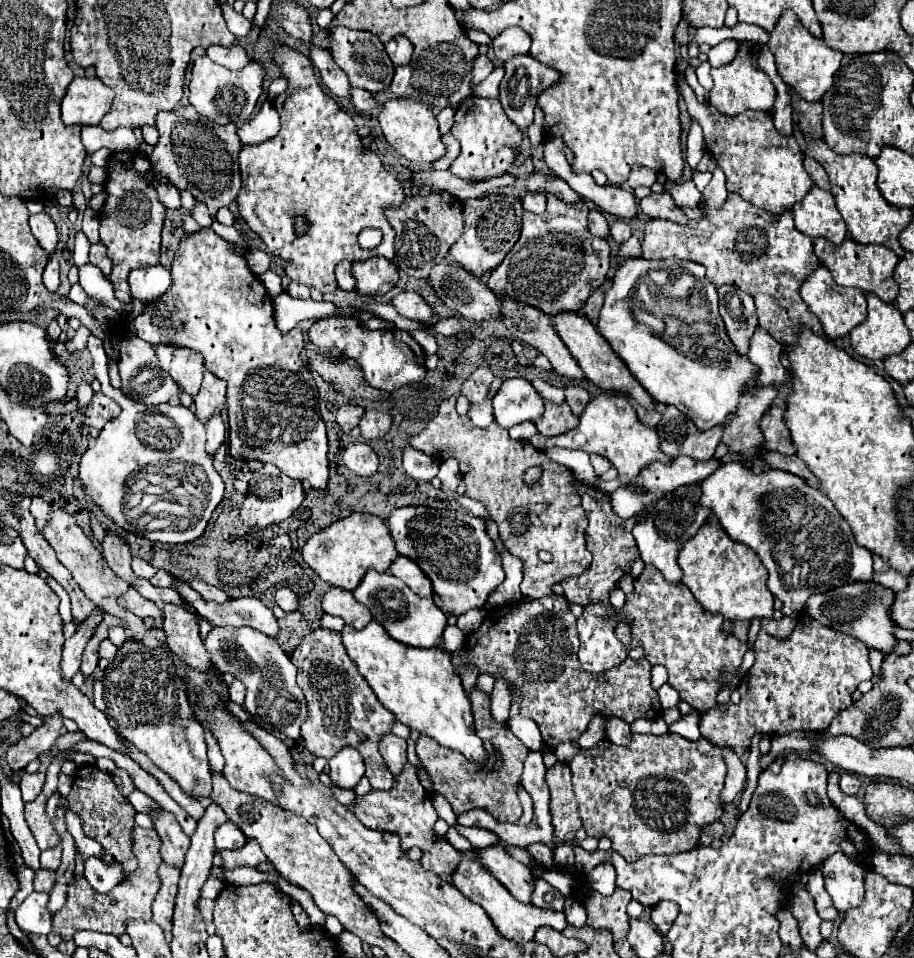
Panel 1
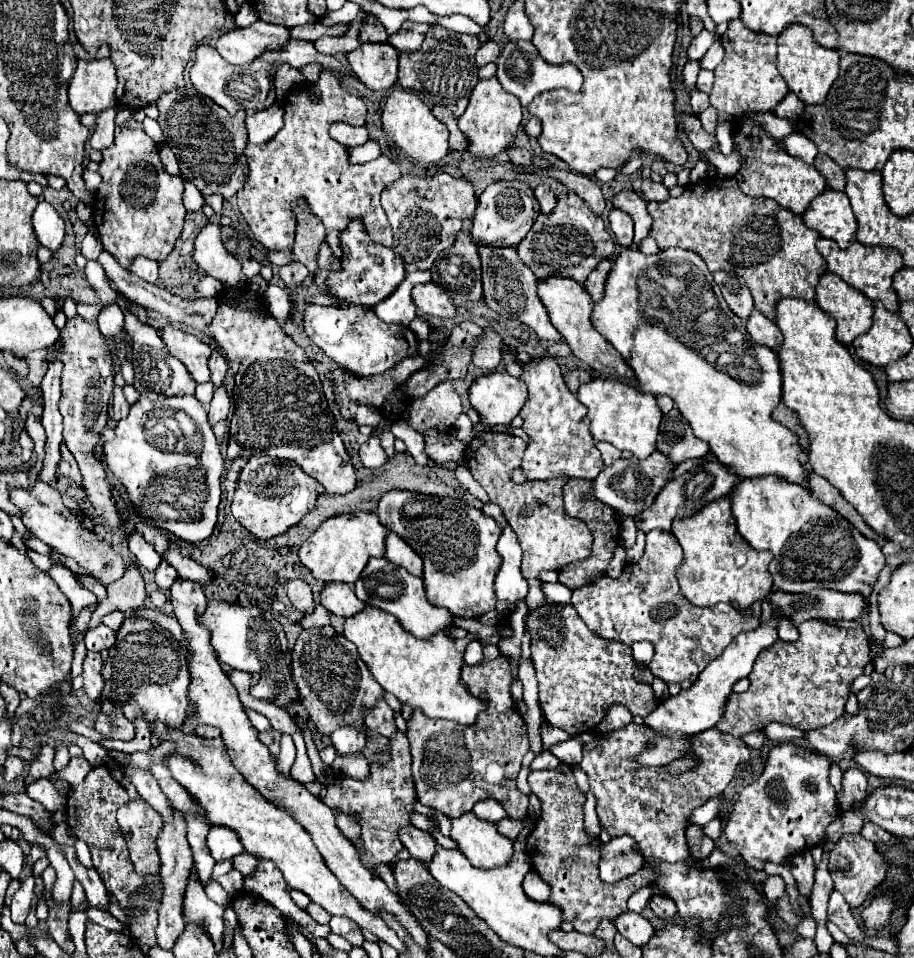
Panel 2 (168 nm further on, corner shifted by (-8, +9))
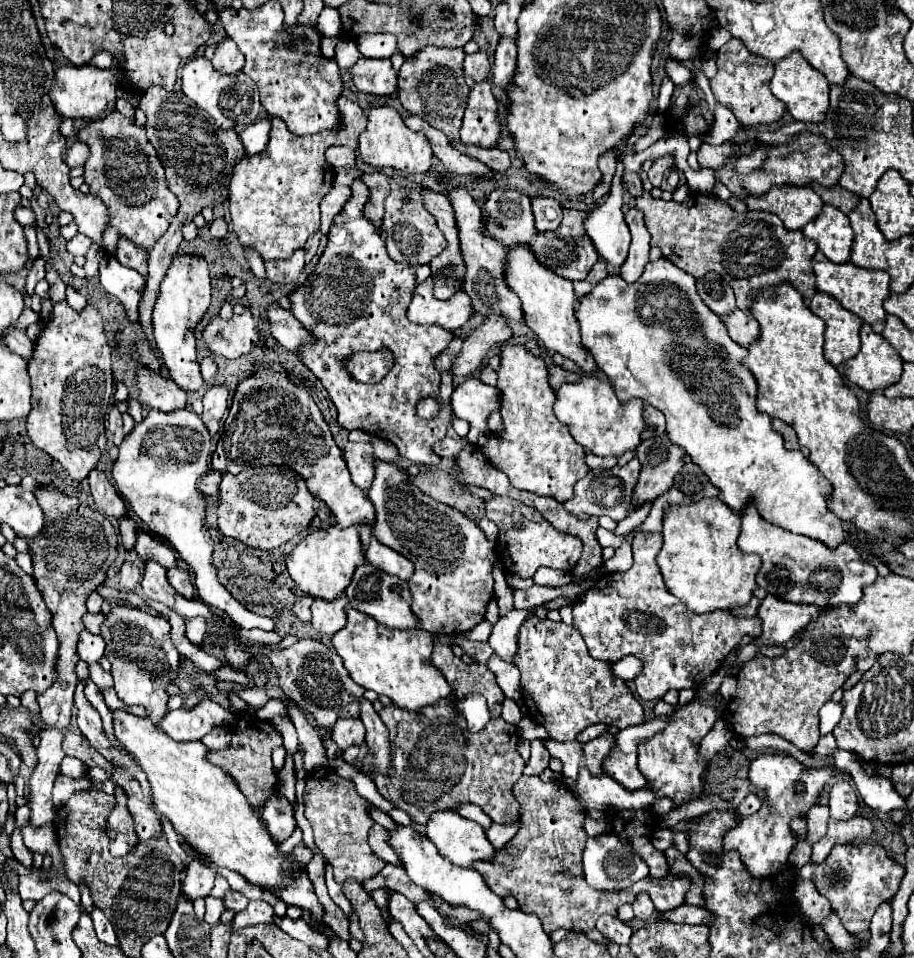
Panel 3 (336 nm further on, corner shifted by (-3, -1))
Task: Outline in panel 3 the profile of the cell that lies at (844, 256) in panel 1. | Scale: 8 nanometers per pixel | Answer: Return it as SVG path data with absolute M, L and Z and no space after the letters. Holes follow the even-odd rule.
M816 252L816 256L812 258L812 266L814 266L816 290L818 292L830 294L832 298L836 298L840 302L842 308L846 308L852 314L856 314L864 324L870 324L874 332L878 332L878 334L882 332L884 318L886 318L882 302L890 296L890 290L888 290L890 276L886 272L858 268L858 266L854 266L850 262L846 262L846 264L834 264L822 252Z

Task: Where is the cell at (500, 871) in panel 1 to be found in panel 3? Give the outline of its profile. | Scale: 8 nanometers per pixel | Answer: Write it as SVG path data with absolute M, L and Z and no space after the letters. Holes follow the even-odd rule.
M454 810L430 814L426 836L436 844L440 854L456 866L468 868L476 860L490 860L494 856L494 848L486 840L484 828L462 818Z

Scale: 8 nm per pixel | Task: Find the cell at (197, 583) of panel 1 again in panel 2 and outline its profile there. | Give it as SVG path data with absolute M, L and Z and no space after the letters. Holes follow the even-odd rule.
M169 542L169 552L165 554L165 558L167 558L167 562L171 562L171 566L177 570L177 574L181 578L199 582L201 586L207 586L211 582L211 578L213 578L213 572L209 572L205 566L193 562L187 556L181 556L181 550L173 542Z

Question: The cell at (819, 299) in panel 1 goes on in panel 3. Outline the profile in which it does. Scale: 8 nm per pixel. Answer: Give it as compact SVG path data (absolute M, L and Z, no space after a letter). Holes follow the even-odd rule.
M814 294L810 310L826 322L824 356L832 366L840 366L860 352L860 322L848 310L842 310L828 294Z

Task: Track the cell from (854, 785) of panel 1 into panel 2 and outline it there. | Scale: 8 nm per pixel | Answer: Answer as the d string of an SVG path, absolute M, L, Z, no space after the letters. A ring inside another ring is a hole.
M849 768L843 776L843 794L839 796L839 808L845 812L853 804L867 798L867 776L859 768Z

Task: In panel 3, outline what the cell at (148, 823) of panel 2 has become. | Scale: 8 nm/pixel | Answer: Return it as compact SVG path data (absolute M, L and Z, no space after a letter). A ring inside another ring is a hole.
M120 786L114 788L116 804L114 810L108 816L108 836L110 836L110 852L114 856L126 856L138 842L138 836L134 832L134 822L130 818L130 812L126 810L126 796Z

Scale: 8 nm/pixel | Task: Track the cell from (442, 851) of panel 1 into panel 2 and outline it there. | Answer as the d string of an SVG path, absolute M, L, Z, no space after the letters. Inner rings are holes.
M411 826L411 828L403 830L403 846L411 852L413 858L423 860L423 862L429 864L435 856L437 840L429 832L423 832L423 830Z

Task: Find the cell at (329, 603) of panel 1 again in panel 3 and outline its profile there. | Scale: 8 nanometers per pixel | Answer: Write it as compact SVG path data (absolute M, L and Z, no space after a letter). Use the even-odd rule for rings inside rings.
M314 598L312 604L312 626L320 634L336 634L346 626L346 598L326 602Z

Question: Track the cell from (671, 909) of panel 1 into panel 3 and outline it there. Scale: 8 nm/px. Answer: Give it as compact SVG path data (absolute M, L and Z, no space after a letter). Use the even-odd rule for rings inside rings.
M640 892L636 896L632 908L634 908L634 918L638 918L638 920L648 920L654 914L654 910L656 910L652 900L650 900L650 896L646 892Z

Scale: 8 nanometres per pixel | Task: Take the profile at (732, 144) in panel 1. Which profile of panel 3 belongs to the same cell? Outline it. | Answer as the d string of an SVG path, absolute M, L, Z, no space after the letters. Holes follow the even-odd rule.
M774 186L764 196L744 198L750 210L762 210L776 214L786 230L802 230L810 220L814 220L824 202L818 194L812 192L810 186Z

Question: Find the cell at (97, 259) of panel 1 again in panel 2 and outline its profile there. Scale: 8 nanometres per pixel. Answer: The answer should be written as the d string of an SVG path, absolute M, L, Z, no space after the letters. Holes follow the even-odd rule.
M103 250L103 252L99 254L99 262L101 262L101 266L105 268L107 276L115 282L115 286L119 288L119 292L123 292L123 296L127 296L129 300L133 300L133 302L137 302L137 304L141 304L141 306L145 306L145 308L149 308L149 310L155 310L157 314L161 314L161 316L163 316L165 320L169 320L169 322L181 322L181 324L187 324L187 326L191 326L191 328L203 332L205 326L207 326L207 324L213 320L213 316L215 316L215 310L217 310L217 300L215 300L215 298L183 300L183 298L171 294L169 290L163 290L163 288L155 286L155 284L147 284L147 282L141 280L139 276L131 274L131 272L125 270L125 268L115 260L115 256L111 256L107 250Z

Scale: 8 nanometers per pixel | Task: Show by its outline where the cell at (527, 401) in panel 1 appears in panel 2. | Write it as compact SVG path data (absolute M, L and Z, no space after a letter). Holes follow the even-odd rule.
M493 372L475 380L469 398L485 424L509 426L527 402L527 386L521 378L513 378L507 372Z

